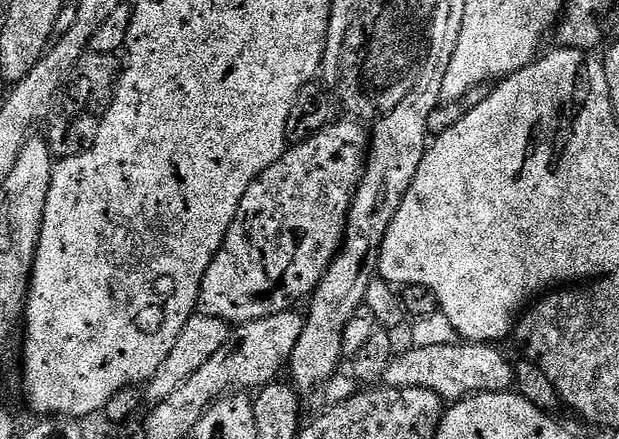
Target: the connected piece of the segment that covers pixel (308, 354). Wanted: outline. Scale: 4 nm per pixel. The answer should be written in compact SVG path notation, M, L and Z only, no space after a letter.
M436 21L429 26L428 46L424 53L424 61L420 65L416 85L420 89L432 87L432 95L413 93L402 97L402 101L394 105L390 114L375 124L376 132L371 132L366 162L348 209L344 241L340 244L332 264L321 277L320 284L310 296L302 337L298 337L298 345L294 345L294 353L290 360L293 379L291 382L301 392L312 391L315 387L323 388L328 380L341 370L342 333L346 321L357 309L365 306L367 299L364 298L368 295L372 275L374 279L380 265L380 246L384 244L384 235L398 213L404 194L414 181L414 173L430 142L430 113L434 113L434 109L441 106L442 81L446 77L446 69L450 69L450 57L454 57L454 49L458 45L461 33L462 25L458 21L452 21L452 24Z

